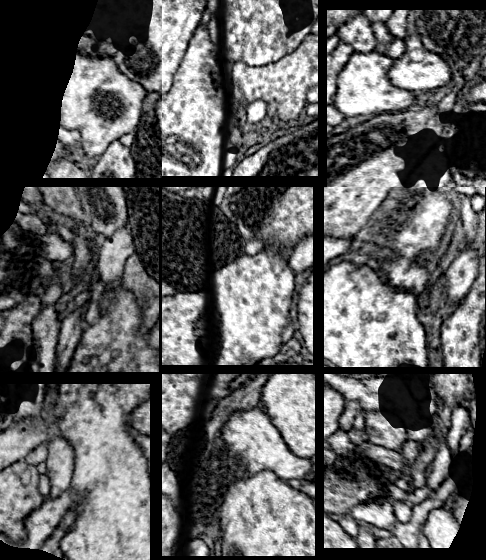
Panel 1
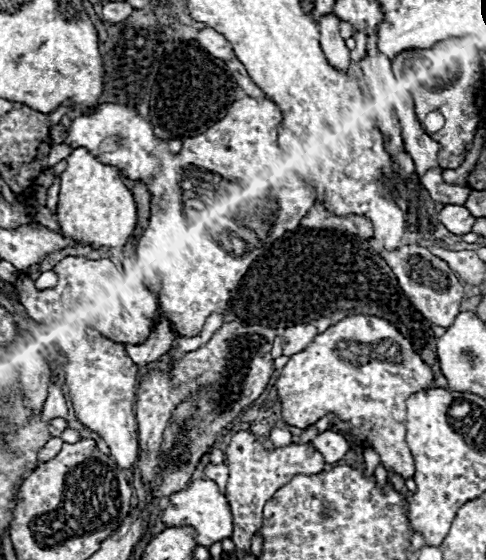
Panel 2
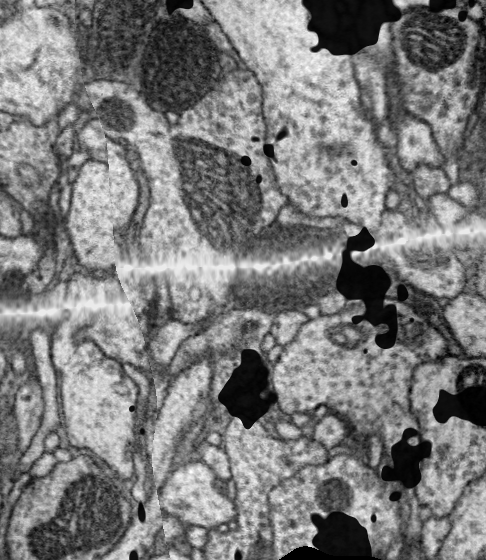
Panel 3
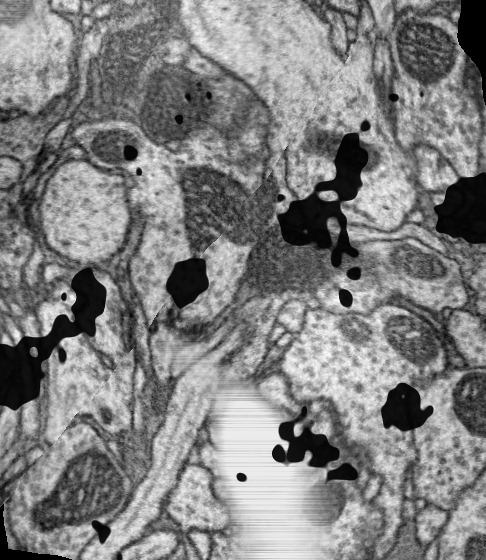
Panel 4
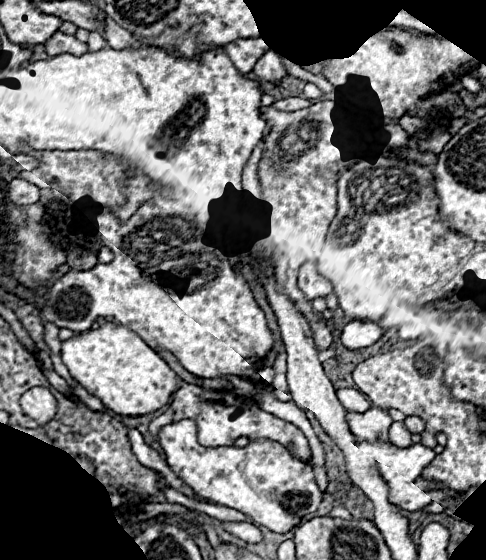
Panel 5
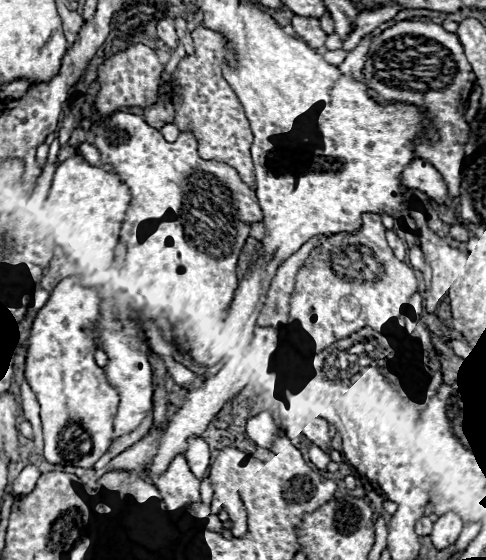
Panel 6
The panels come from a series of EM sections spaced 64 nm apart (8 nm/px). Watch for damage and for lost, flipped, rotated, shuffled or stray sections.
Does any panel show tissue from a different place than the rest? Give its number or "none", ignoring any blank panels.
none

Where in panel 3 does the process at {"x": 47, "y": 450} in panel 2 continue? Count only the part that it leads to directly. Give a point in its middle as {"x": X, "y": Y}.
{"x": 46, "y": 462}

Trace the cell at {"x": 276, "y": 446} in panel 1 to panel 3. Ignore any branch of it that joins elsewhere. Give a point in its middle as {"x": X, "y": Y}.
{"x": 209, "y": 186}

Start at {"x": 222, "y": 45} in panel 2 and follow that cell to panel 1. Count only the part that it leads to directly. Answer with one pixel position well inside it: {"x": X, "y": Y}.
{"x": 166, "y": 479}

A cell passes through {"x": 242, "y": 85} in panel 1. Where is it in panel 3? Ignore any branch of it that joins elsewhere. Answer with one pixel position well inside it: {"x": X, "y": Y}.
{"x": 258, "y": 461}

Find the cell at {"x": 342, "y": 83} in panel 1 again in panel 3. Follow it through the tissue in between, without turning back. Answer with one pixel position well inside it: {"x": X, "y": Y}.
{"x": 193, "y": 496}

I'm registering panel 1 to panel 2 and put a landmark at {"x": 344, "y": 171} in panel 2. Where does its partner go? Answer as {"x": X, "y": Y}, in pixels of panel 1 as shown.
{"x": 126, "y": 328}

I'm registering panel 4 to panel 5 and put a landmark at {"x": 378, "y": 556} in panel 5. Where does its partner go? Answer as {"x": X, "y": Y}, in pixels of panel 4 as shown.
{"x": 99, "y": 512}

